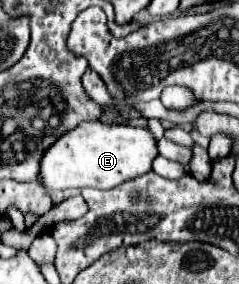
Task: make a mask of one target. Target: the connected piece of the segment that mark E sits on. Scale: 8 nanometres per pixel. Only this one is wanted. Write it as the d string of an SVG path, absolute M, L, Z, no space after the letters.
M82 121L58 137L40 161L40 183L50 191L60 189L112 189L128 179L134 179L152 169L152 159L158 155L156 139L148 129L132 125L110 125L100 121Z

